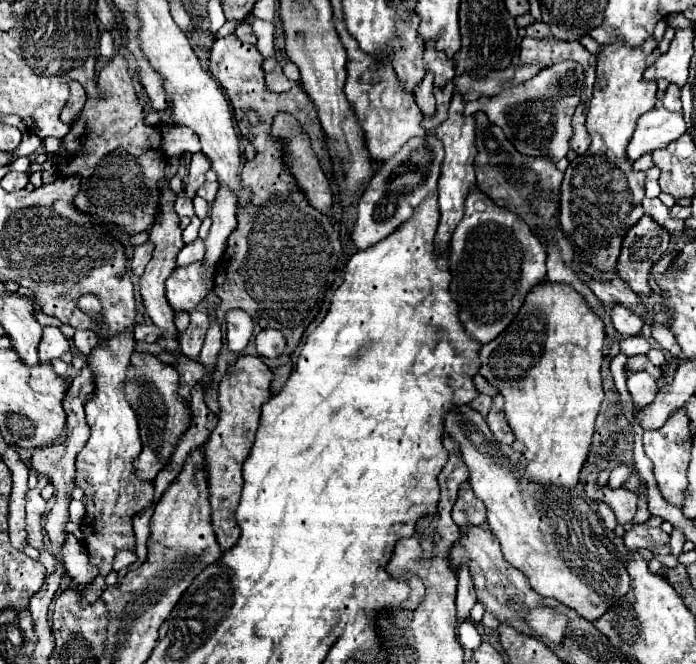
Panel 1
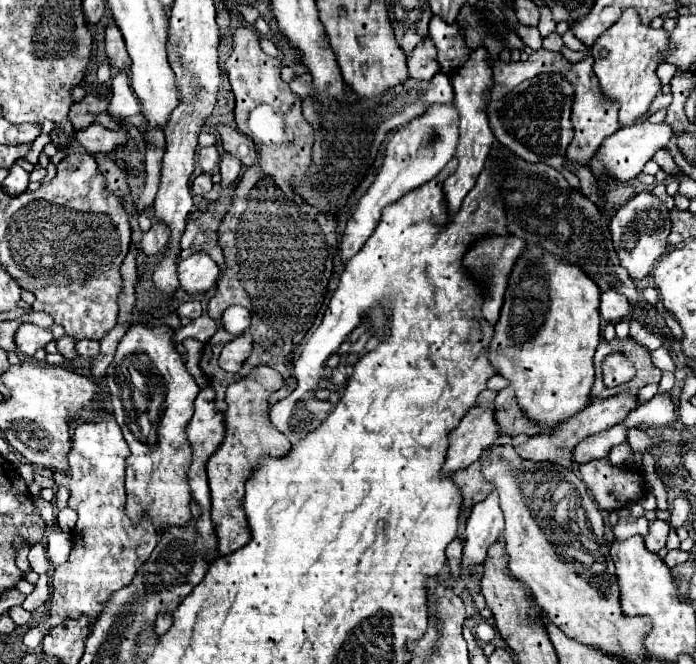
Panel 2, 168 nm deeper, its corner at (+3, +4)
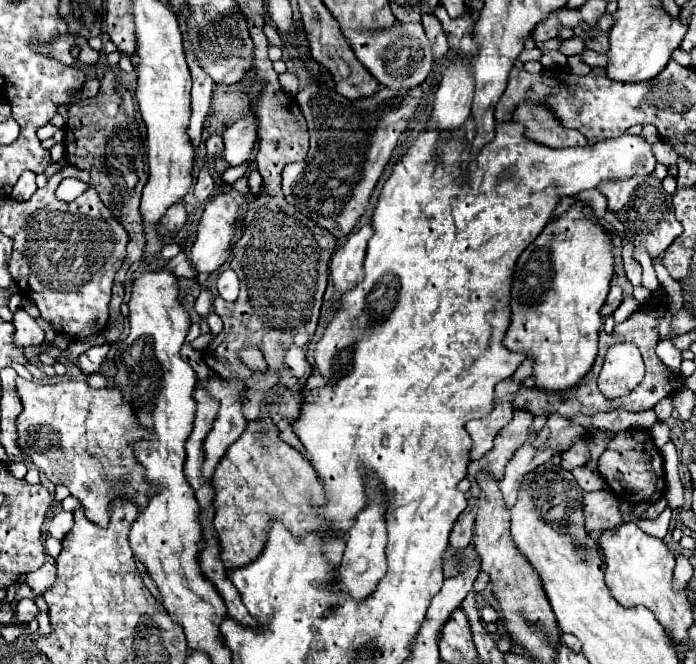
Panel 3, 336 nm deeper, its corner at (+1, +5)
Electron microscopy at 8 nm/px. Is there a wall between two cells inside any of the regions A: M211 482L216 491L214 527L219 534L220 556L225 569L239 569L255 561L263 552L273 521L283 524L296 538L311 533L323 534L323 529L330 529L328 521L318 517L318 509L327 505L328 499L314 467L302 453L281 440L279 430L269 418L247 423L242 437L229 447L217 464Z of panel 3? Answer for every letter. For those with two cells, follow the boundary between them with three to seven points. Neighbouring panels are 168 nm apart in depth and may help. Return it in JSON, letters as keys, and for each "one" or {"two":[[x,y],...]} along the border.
{"A":"one"}

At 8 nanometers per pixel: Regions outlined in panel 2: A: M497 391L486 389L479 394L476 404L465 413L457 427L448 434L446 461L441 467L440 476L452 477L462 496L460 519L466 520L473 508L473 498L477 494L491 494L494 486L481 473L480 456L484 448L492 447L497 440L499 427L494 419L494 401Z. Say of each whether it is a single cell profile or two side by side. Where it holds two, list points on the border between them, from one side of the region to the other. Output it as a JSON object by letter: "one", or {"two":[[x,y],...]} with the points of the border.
{"A":{"two":[[479,461],[477,460],[458,470],[452,477]]}}

